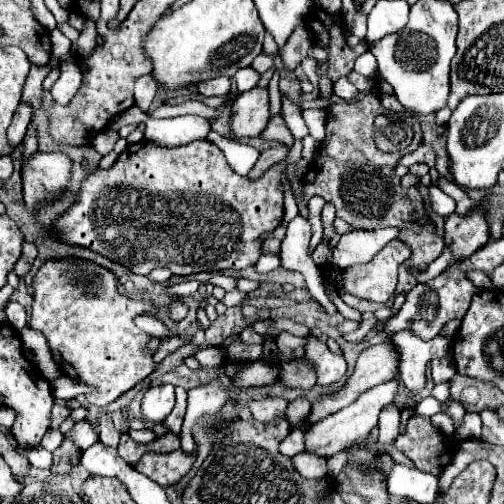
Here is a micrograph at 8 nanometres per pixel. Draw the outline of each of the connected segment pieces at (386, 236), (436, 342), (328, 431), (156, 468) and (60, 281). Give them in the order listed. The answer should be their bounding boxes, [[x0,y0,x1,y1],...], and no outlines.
[[334,228,402,268],[392,330,452,396],[306,378,400,458],[136,450,198,486],[30,256,158,406]]

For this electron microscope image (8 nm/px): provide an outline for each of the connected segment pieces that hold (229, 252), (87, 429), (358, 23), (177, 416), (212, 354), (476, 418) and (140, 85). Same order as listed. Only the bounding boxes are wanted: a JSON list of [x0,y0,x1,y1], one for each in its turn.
[[56,140,286,276],[68,422,98,450],[352,2,366,42],[162,386,186,434],[195,347,223,367],[456,413,482,442],[134,74,158,110]]

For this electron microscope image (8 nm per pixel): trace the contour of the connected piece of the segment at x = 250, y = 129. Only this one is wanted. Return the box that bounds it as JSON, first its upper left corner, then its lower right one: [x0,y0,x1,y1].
[232,88,270,136]

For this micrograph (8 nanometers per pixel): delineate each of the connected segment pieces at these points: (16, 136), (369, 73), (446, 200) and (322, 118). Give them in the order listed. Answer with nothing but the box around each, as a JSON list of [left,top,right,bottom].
[[8,104,32,148],[354,50,376,78],[430,184,456,218],[302,108,326,142]]

